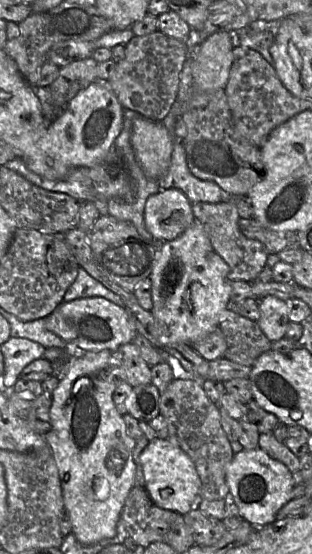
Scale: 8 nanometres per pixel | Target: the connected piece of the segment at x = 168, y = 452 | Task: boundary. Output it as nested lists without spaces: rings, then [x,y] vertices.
[[[156,438],[149,442],[140,455],[144,487],[160,508],[186,514],[199,500],[201,479],[191,458],[169,439]]]

